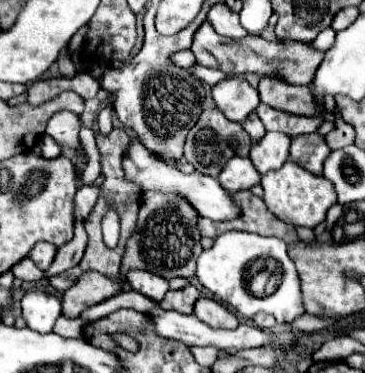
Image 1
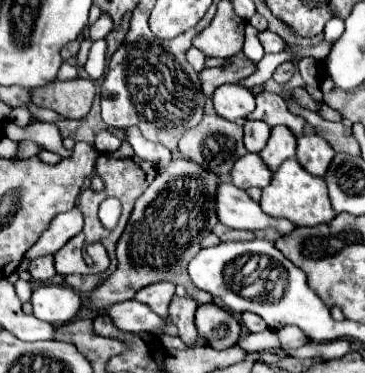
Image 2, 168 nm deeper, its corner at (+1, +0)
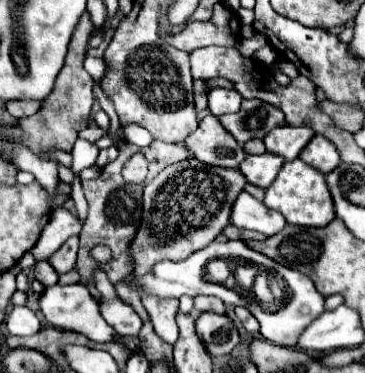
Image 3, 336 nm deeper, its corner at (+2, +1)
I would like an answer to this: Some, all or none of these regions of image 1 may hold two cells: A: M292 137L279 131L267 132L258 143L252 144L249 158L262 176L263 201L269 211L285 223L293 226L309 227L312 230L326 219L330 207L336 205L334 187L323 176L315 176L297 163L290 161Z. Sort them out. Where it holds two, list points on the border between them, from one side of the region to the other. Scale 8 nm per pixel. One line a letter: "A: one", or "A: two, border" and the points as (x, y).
A: two, border (289, 160), (278, 169), (269, 170), (262, 176)

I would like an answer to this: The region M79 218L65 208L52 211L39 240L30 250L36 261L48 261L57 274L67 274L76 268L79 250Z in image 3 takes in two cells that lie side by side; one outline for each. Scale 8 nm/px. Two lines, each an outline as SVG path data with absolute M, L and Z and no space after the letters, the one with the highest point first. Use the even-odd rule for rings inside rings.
M65 208L52 211L50 218L44 226L39 240L30 250L36 261L48 261L51 254L71 236L78 236L82 230L79 218Z
M71 236L48 259L57 274L67 274L76 268L79 237Z

